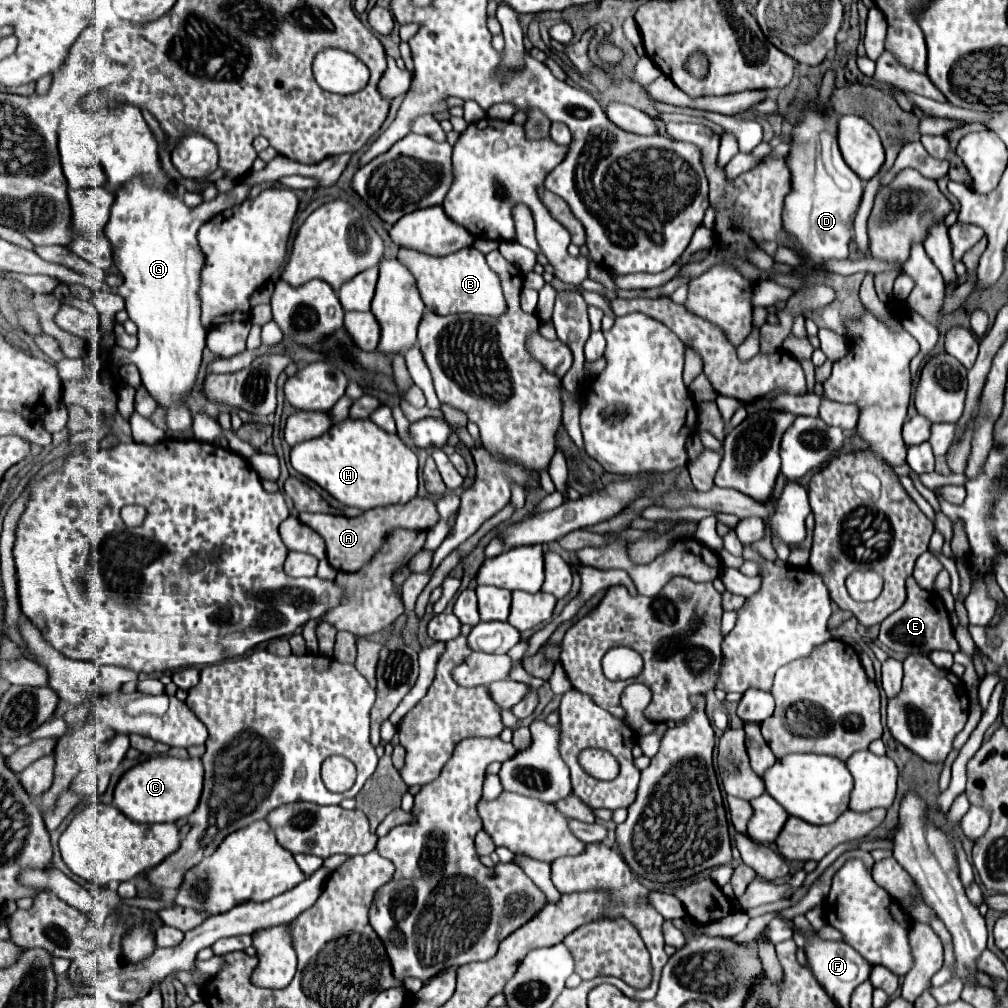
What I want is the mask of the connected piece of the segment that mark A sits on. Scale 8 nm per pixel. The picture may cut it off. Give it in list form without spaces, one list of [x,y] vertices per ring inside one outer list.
[[[412,498],[408,504],[400,506],[386,506],[368,510],[356,518],[348,516],[328,516],[328,514],[300,514],[298,516],[302,524],[310,524],[312,530],[316,530],[324,542],[326,542],[326,556],[332,568],[344,570],[344,572],[356,572],[366,564],[372,554],[378,550],[378,546],[384,542],[386,534],[394,528],[412,528],[412,530],[428,530],[438,522],[436,504],[430,498]]]

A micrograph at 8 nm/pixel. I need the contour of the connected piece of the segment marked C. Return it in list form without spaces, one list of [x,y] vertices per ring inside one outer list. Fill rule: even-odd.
[[[152,756],[124,772],[114,788],[114,806],[134,822],[176,822],[196,808],[202,792],[202,778],[204,768],[200,758],[184,760],[172,756]]]

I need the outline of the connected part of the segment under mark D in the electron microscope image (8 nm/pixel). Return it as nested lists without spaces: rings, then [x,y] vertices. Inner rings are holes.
[[[816,108],[814,112],[806,112],[804,118],[796,124],[794,130],[794,148],[788,154],[788,164],[792,168],[792,192],[784,200],[784,228],[796,236],[794,248],[800,250],[812,266],[820,266],[830,258],[848,258],[848,242],[853,238],[853,231],[849,227],[852,214],[857,211],[862,198],[862,180],[846,166],[842,154],[836,144],[836,116],[834,114],[820,114]]]

